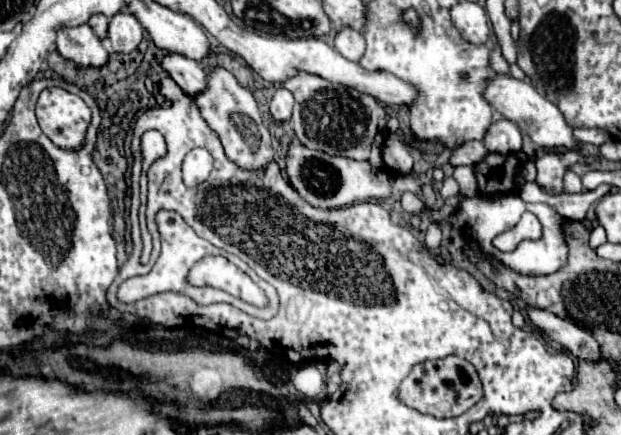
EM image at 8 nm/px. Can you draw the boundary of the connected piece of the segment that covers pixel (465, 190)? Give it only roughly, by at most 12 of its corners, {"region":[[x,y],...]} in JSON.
{"region":[[473,166],[455,167],[456,178],[462,196],[476,196]]}

